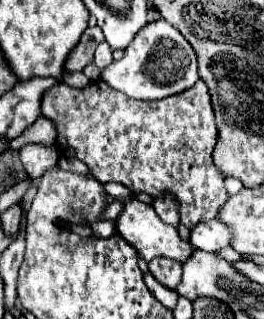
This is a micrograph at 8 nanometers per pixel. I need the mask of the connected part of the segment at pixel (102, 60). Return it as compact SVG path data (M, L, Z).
M103 41L103 43L97 47L97 51L95 51L93 63L95 63L99 69L105 69L111 61L113 61L113 49Z

